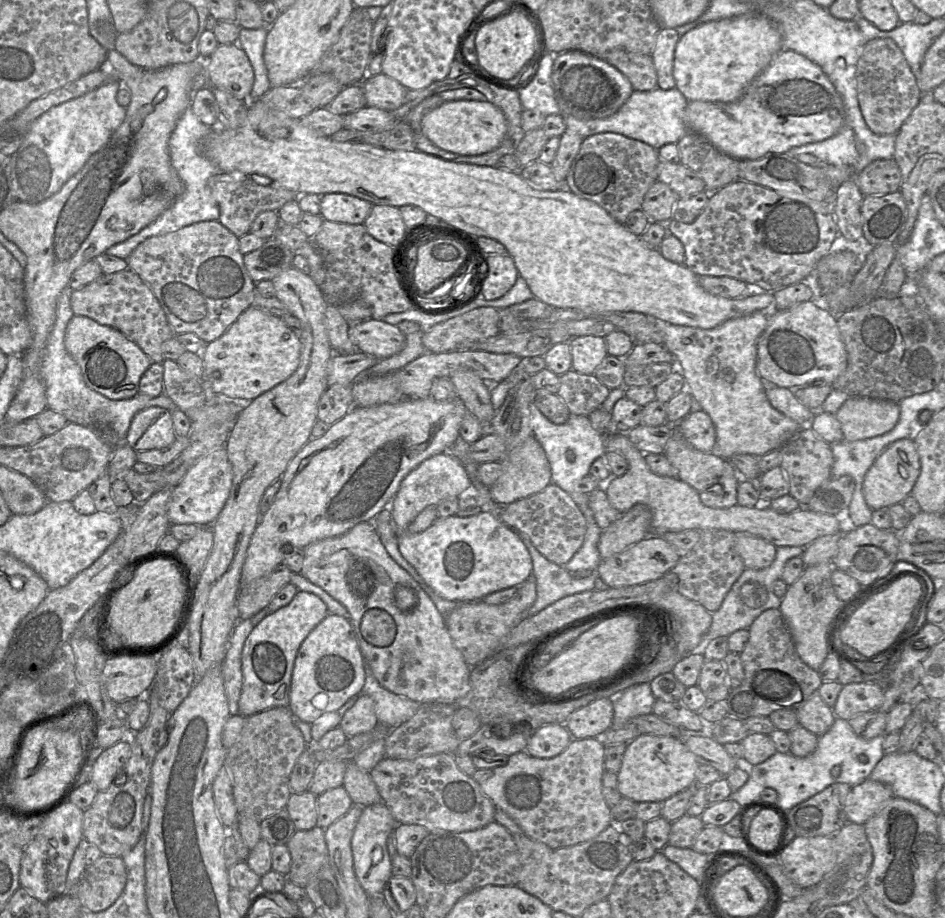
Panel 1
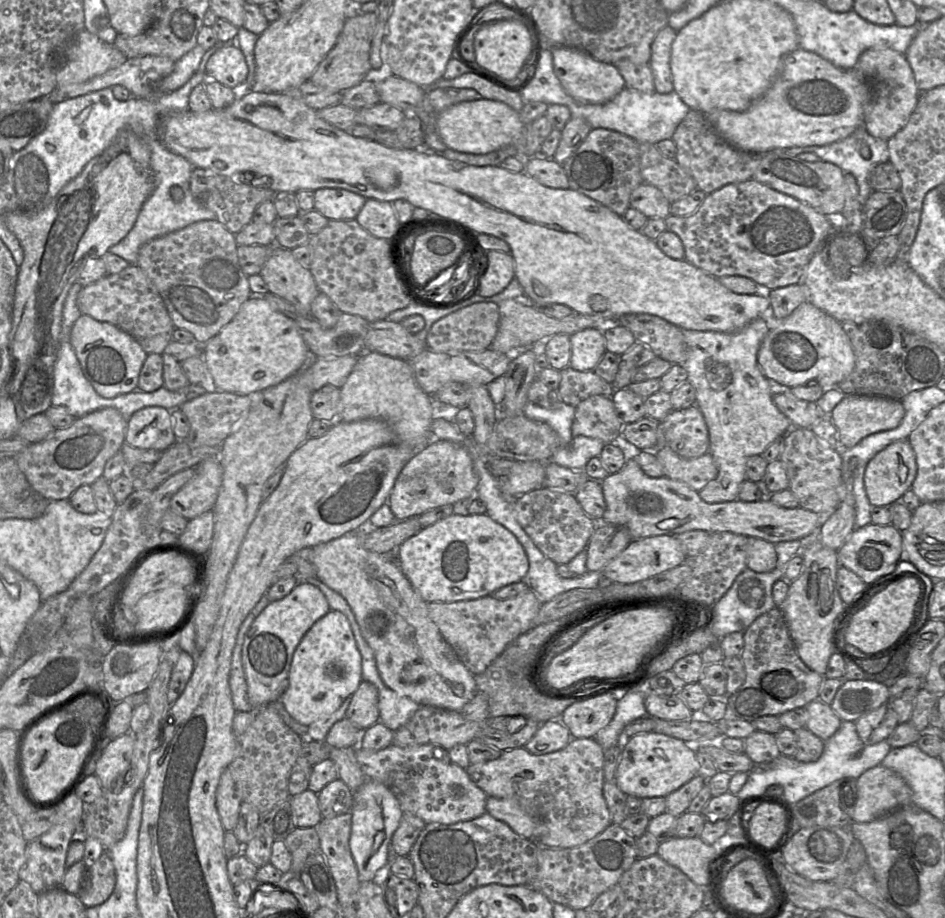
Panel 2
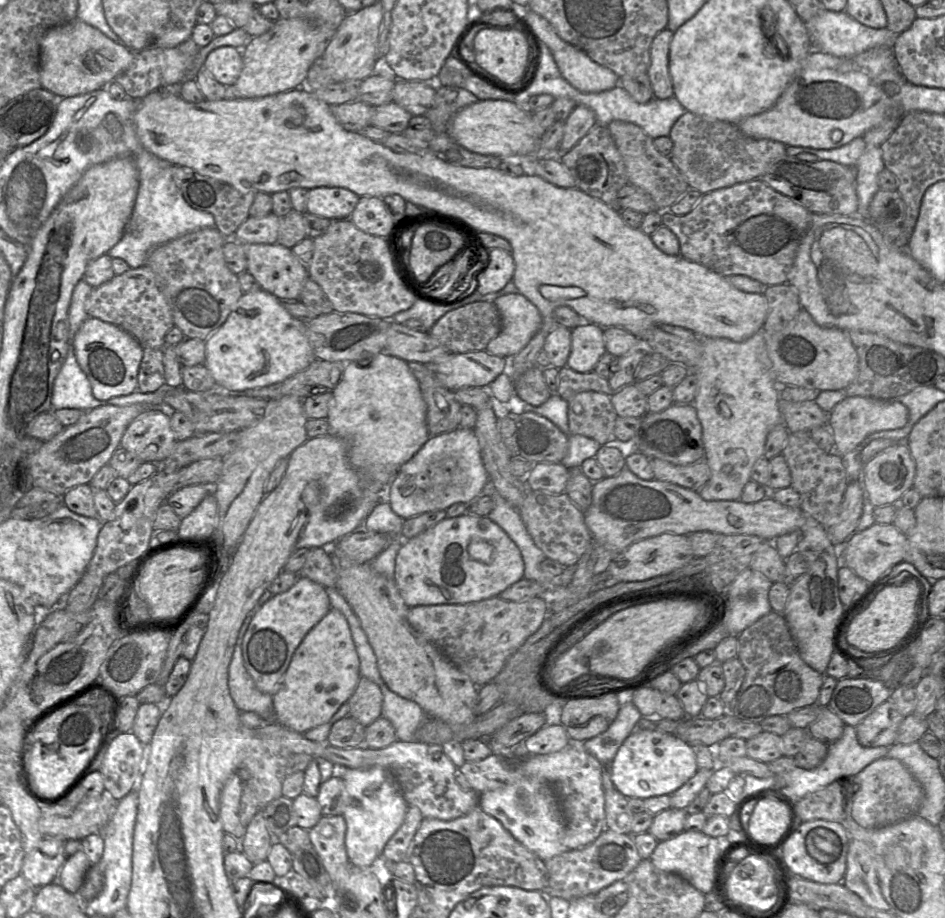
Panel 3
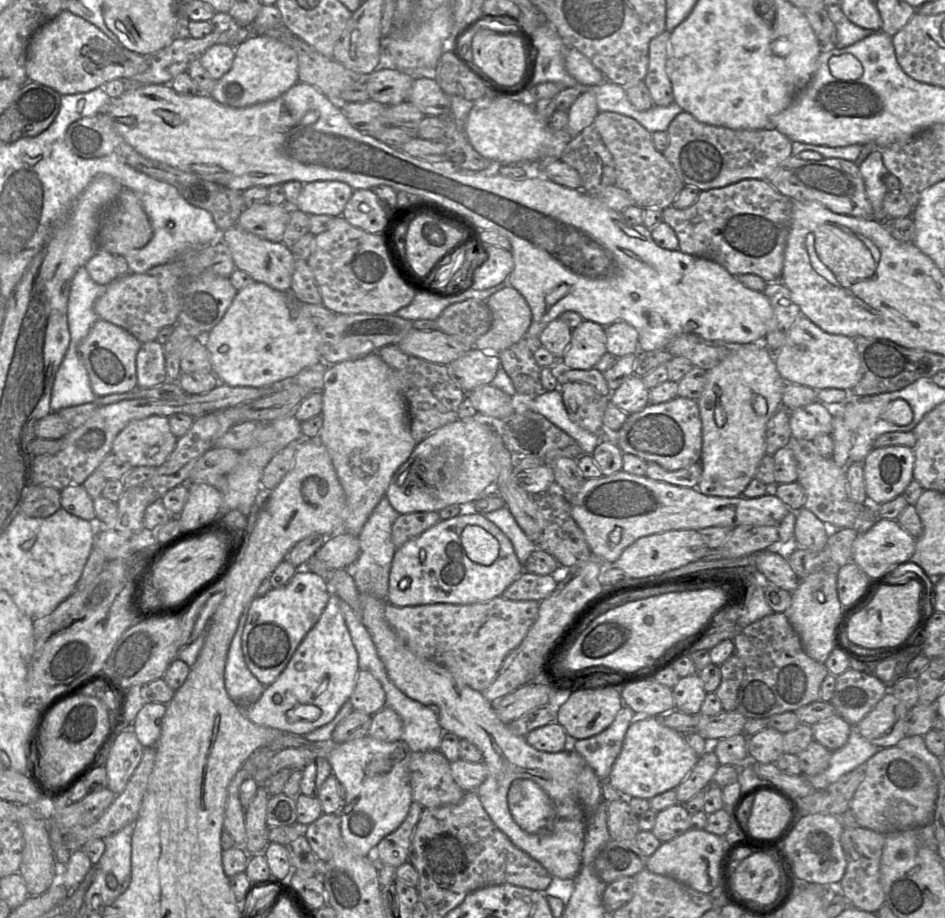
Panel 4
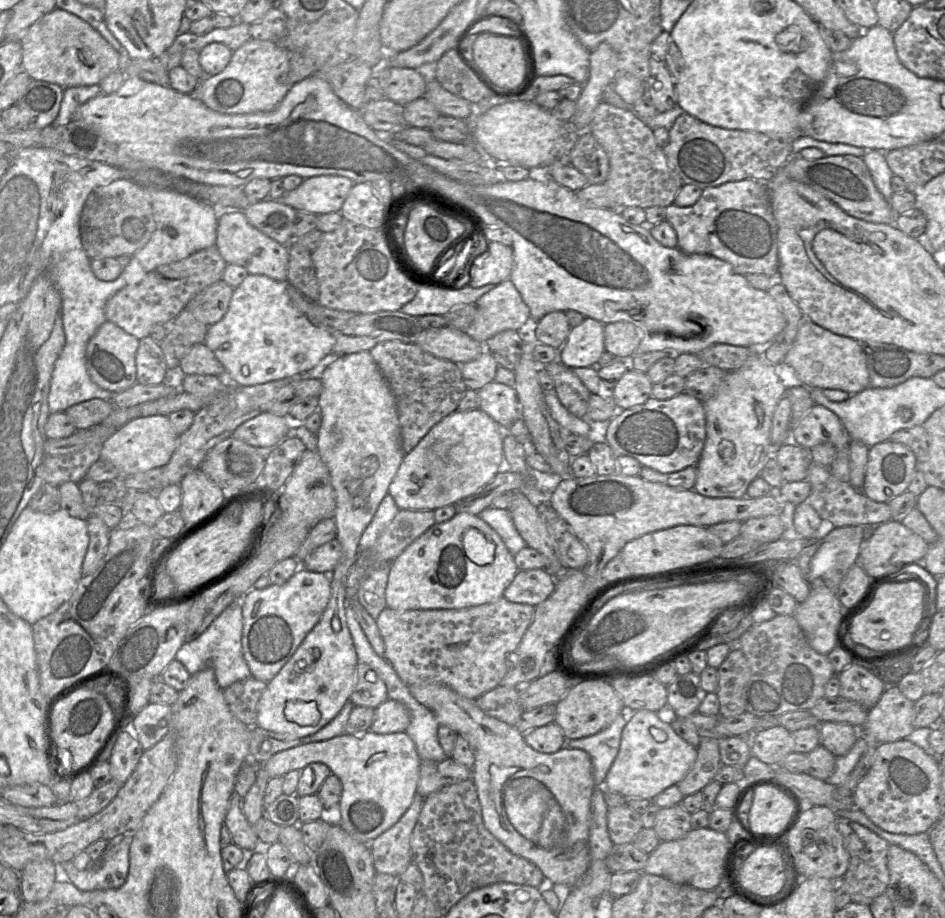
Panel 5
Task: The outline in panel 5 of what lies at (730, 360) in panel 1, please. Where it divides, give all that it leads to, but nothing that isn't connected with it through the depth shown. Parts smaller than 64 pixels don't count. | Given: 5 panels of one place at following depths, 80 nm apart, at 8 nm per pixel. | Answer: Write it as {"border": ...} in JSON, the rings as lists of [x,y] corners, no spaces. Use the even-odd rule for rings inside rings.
{"border":[[[752,355],[740,368],[729,371],[718,392],[704,402],[706,414],[706,440],[701,456],[696,464],[697,478],[694,491],[706,497],[743,498],[749,484],[760,476],[768,459],[774,455],[770,439],[772,419],[775,409],[786,394],[782,375],[773,364],[767,362],[761,355]]]}

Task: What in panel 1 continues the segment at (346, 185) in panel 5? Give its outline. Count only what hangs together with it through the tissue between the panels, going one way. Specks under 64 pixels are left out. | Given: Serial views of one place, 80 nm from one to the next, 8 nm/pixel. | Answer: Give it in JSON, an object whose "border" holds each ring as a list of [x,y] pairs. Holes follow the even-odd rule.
{"border":[[[326,193],[320,199],[320,215],[328,221],[363,224],[372,206],[368,201],[346,193]]]}

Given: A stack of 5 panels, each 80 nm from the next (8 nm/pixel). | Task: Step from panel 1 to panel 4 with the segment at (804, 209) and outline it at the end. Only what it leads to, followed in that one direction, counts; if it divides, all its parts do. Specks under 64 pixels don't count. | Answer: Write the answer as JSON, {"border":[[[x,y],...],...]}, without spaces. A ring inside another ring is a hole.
{"border":[[[744,179],[722,188],[700,191],[694,204],[686,209],[665,208],[663,221],[676,233],[681,252],[717,262],[734,276],[754,274],[772,283],[780,281],[783,271],[792,202],[790,197],[778,192],[767,180]]]}

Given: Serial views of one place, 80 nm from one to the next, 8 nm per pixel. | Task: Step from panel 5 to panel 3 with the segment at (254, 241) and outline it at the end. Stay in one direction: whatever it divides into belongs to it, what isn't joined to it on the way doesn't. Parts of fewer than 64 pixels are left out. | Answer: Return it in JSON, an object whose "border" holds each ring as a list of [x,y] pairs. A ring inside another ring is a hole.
{"border":[[[241,243],[247,257],[246,272],[250,273],[261,288],[277,297],[280,301],[299,300],[302,288],[309,278],[307,265],[294,255],[290,248],[278,243],[252,244]]]}

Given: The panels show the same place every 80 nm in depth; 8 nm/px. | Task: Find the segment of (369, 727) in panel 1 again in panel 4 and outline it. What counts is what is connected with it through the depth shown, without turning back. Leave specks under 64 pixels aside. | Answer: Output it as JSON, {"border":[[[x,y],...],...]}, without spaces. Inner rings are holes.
{"border":[[[359,670],[349,702],[354,710],[374,715],[386,706],[386,695],[380,681],[367,670]]]}

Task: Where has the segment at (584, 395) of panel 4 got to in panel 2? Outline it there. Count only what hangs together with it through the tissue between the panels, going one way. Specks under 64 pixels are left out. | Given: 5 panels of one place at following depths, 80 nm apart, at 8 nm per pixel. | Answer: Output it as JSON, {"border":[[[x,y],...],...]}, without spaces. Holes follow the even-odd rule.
{"border":[[[594,395],[575,407],[571,432],[573,436],[586,436],[607,444],[617,440],[622,427],[611,398]]]}

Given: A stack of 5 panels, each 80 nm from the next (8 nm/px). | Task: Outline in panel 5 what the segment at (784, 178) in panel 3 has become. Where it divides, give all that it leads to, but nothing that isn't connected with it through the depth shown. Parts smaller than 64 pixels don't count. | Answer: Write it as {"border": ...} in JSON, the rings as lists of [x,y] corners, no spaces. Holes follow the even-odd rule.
{"border":[[[854,155],[824,156],[808,160],[800,156],[792,156],[781,167],[791,179],[801,182],[813,190],[823,194],[838,205],[844,212],[858,219],[879,224],[894,224],[896,214],[875,186],[869,169],[861,157]]]}

